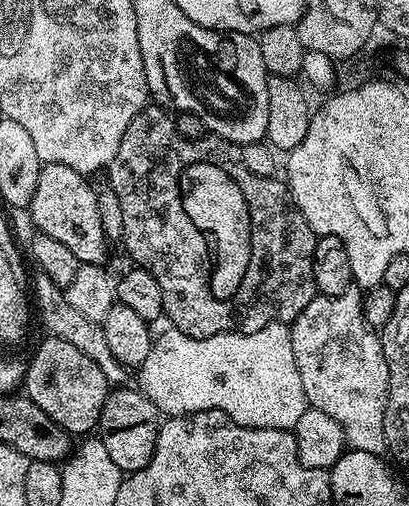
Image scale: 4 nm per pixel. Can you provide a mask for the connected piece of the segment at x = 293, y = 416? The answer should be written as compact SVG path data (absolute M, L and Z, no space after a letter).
M269 323L265 327L260 328L259 331L251 332L250 334L234 332L231 334L216 334L206 338L192 338L179 329L169 329L163 331L161 335L158 333L154 337L151 352L147 352L147 360L143 360L143 364L139 367L139 374L141 374L139 389L141 393L147 395L157 405L162 415L176 416L178 414L194 414L204 410L221 410L231 420L235 420L247 428L279 428L280 430L292 431L296 427L297 421L303 416L303 412L307 408L307 403L303 392L303 380L299 380L299 368L295 364L295 348L291 348L291 329L286 323Z

